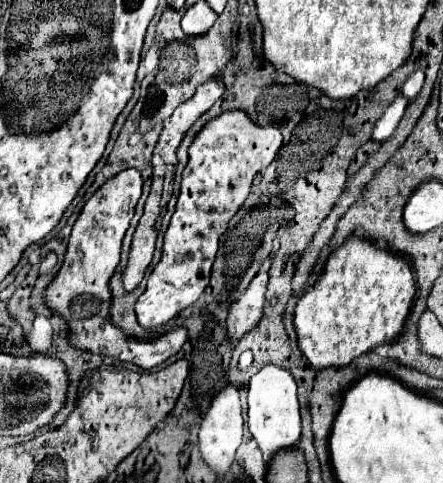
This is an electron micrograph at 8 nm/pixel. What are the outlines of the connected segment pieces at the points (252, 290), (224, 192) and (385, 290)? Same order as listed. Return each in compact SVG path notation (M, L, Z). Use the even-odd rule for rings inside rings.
M259 271L259 275L251 281L249 289L235 303L229 305L227 331L231 343L237 343L261 319L265 303L265 287L267 287L267 271Z
M227 111L199 131L189 149L181 195L165 233L163 257L149 275L145 293L137 299L137 319L141 327L159 327L201 297L209 285L219 237L247 199L255 175L275 159L281 143L279 129L255 125L243 111Z
M349 235L325 263L319 279L301 293L293 309L297 345L313 369L345 367L377 345L395 341L415 299L409 263L375 247L373 241Z

